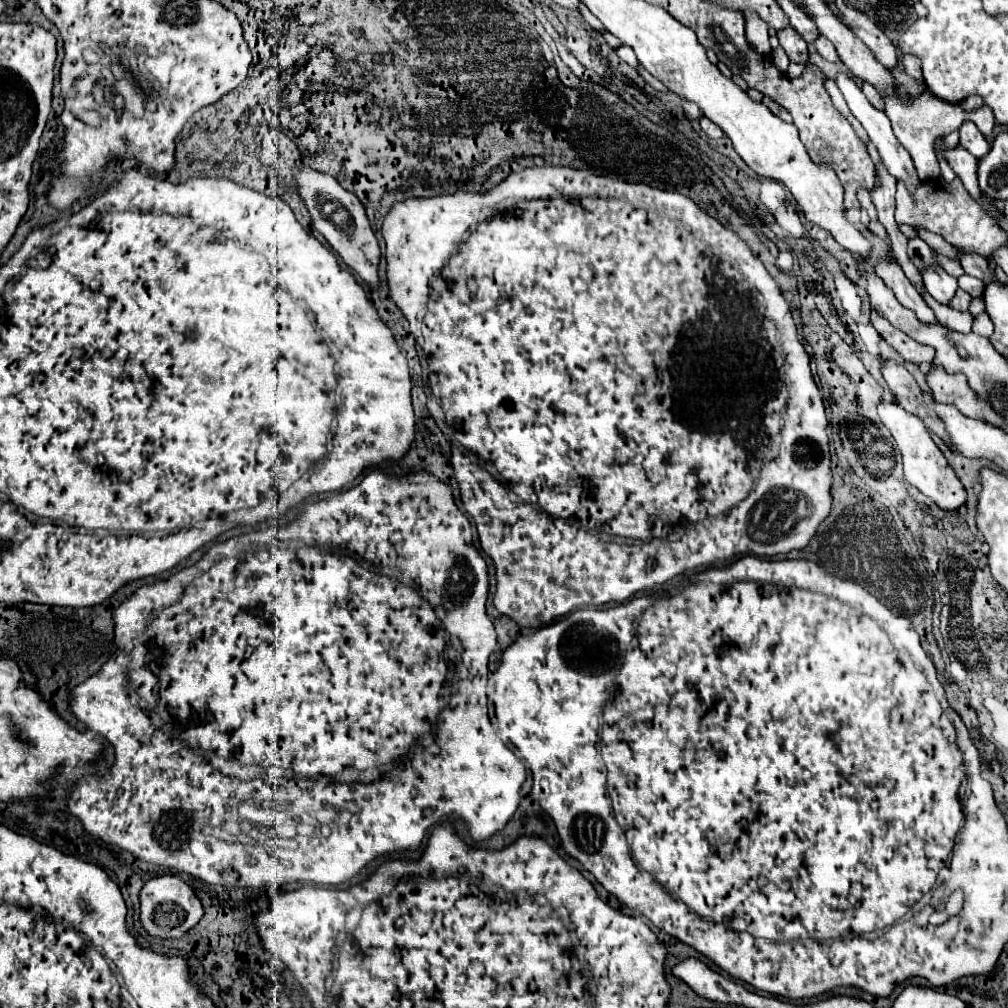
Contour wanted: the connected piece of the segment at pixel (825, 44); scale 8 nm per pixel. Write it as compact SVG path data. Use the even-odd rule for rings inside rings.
M823 36L818 37L818 39L816 39L815 41L815 46L818 53L829 62L831 63L841 62L834 46L825 37Z

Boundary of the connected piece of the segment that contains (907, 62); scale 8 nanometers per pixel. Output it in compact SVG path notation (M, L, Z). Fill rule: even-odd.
M902 55L902 65L906 67L906 73L914 79L922 79L922 61L916 55Z

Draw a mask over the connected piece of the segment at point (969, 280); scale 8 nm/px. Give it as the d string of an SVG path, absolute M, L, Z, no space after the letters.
M962 275L958 279L958 285L962 289L966 289L972 297L982 297L982 291L984 291L984 283L980 279L974 279L974 277L968 277L968 275Z

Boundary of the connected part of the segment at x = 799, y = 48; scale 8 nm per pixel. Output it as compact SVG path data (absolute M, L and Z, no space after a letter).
M790 25L782 31L778 31L778 39L780 39L780 45L784 47L784 51L788 53L790 61L808 63L808 45L798 33L794 33L794 29Z

